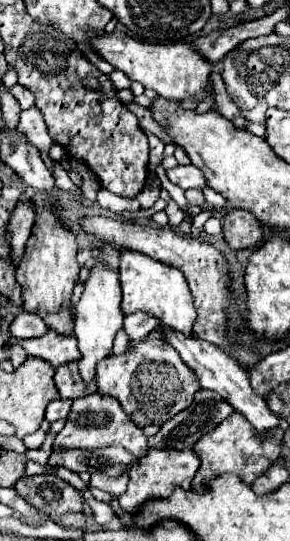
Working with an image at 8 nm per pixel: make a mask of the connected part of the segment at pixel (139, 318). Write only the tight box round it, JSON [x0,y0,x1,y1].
[123,311,159,341]

